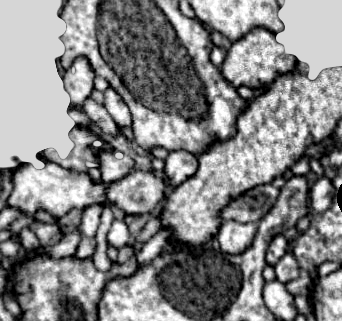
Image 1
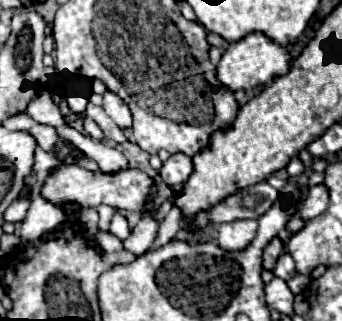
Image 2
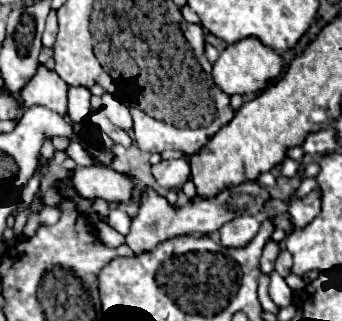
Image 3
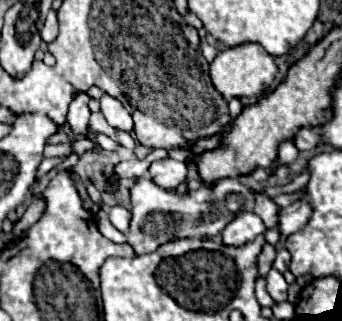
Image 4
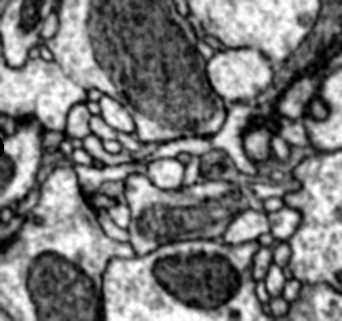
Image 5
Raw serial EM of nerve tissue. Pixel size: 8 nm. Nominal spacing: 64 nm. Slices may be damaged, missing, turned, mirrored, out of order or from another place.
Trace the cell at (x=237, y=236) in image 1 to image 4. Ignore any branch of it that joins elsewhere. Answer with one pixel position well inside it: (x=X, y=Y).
(x=248, y=226)

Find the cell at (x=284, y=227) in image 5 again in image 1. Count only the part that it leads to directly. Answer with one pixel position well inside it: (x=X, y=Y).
(x=322, y=195)

